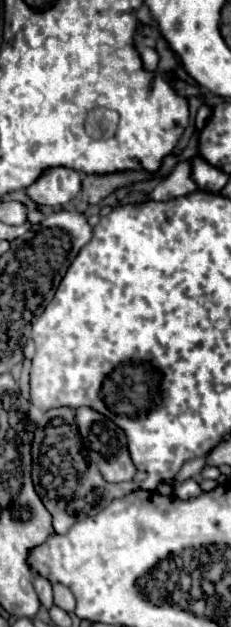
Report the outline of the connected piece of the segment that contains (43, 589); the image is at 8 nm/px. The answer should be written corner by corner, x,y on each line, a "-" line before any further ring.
36,575
36,577
34,577
34,589
36,589
38,597
40,597
40,603
42,603
46,609
50,609
50,607
52,607
52,583
50,583
48,579

